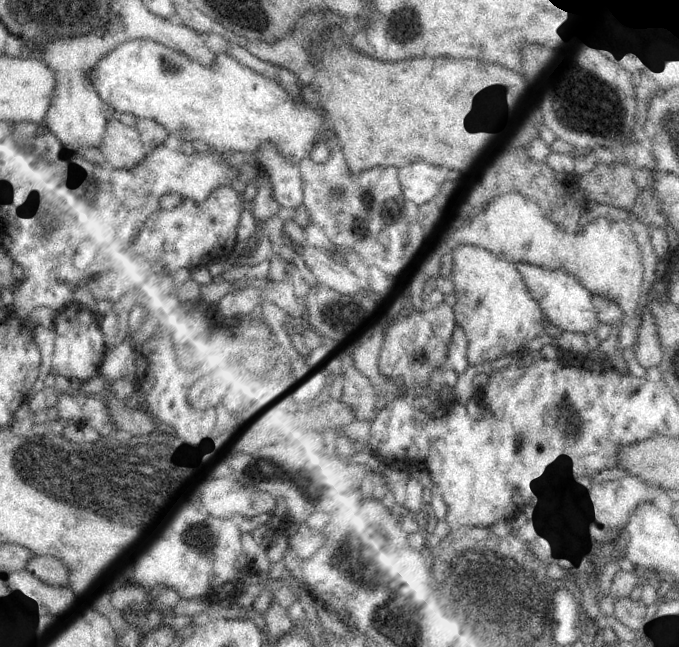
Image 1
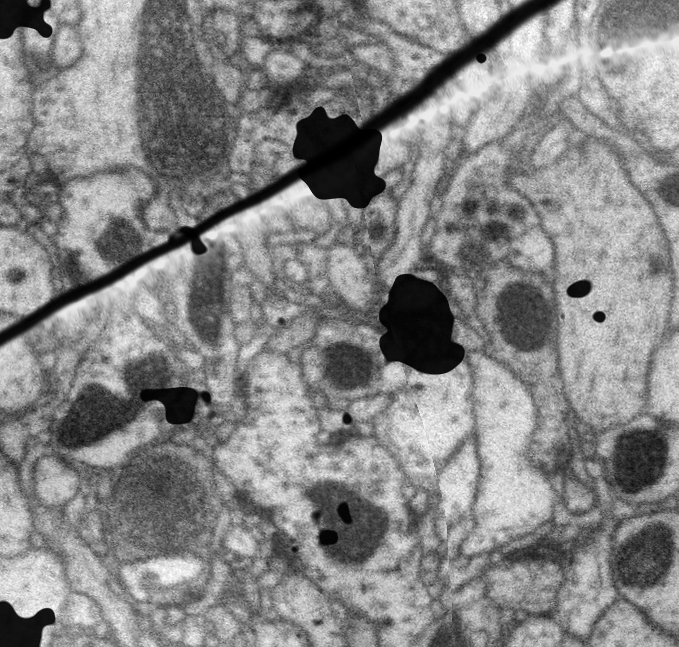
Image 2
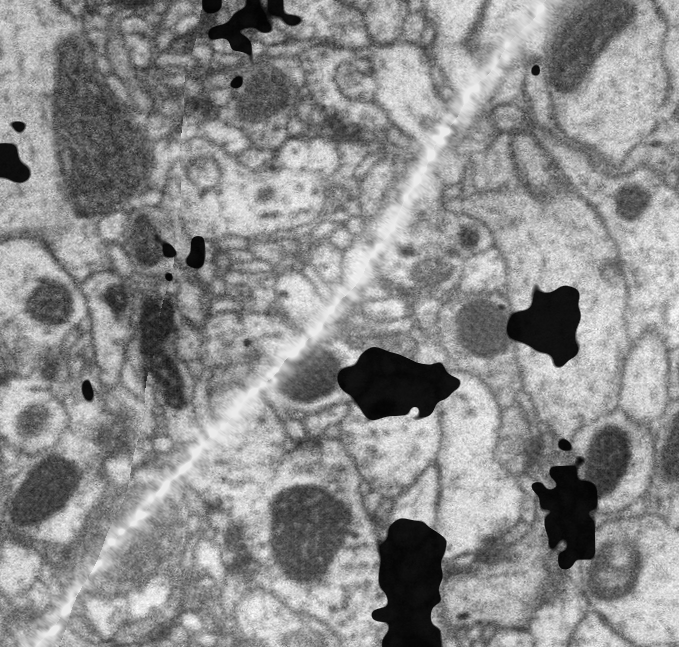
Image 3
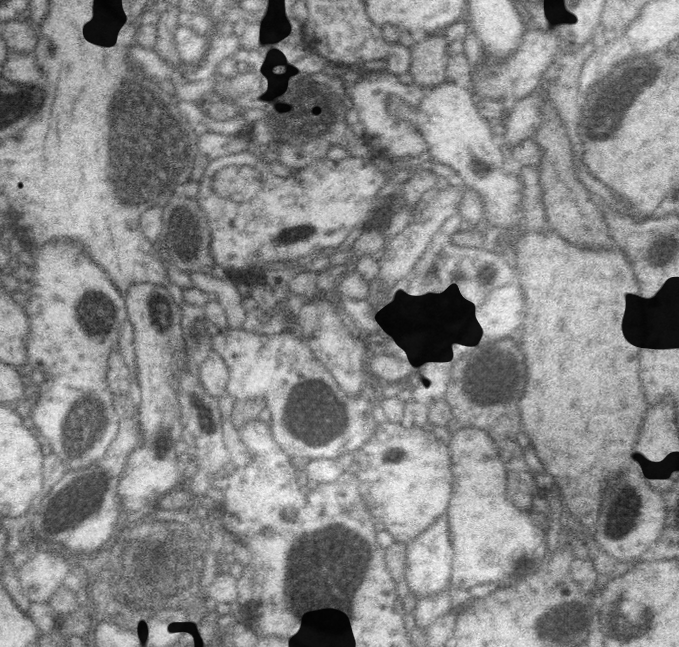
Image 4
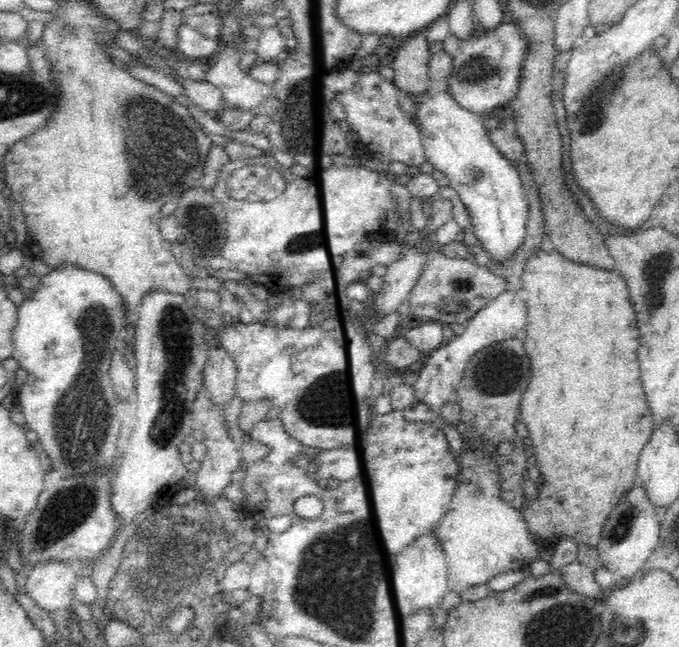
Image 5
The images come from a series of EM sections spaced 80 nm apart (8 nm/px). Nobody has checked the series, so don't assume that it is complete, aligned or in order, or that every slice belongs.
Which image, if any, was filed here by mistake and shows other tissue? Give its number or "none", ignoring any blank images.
none

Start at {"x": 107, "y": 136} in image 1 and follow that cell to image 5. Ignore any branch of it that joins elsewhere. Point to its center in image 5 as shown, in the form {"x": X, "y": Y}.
{"x": 411, "y": 60}

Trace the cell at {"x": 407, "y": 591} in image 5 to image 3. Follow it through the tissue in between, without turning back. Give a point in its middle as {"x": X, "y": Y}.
{"x": 414, "y": 512}

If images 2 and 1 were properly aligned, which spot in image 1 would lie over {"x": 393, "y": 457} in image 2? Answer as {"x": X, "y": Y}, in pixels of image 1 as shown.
{"x": 512, "y": 357}

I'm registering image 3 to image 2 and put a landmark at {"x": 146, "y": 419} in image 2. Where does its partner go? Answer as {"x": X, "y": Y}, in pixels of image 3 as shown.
{"x": 105, "y": 475}

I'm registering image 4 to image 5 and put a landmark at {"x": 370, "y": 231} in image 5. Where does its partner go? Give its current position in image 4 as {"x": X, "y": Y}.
{"x": 369, "y": 224}

